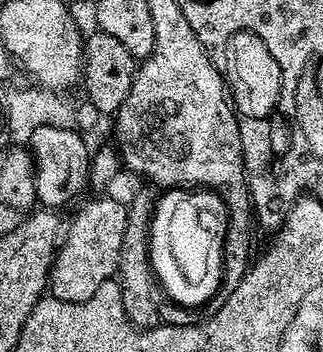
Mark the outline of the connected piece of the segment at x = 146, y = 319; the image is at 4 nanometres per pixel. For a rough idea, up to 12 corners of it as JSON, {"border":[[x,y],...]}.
{"border":[[159,192],[128,201],[119,283],[139,328],[161,323],[163,291],[153,272],[149,226]]}

